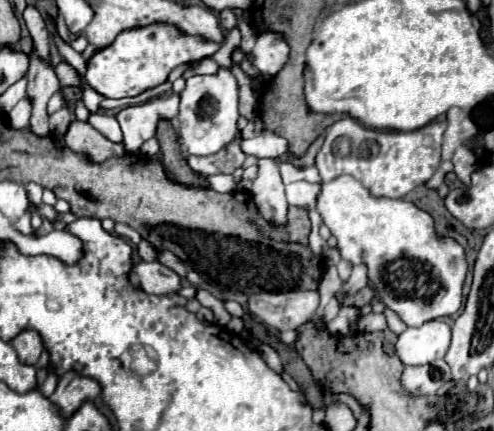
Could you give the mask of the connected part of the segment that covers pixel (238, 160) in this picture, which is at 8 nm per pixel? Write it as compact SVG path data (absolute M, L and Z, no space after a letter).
M239 139L231 141L219 153L209 155L209 157L187 155L187 165L191 167L191 171L199 173L201 177L209 177L209 175L217 175L217 173L231 175L237 167L243 165L243 161L245 161L245 155L239 147Z

